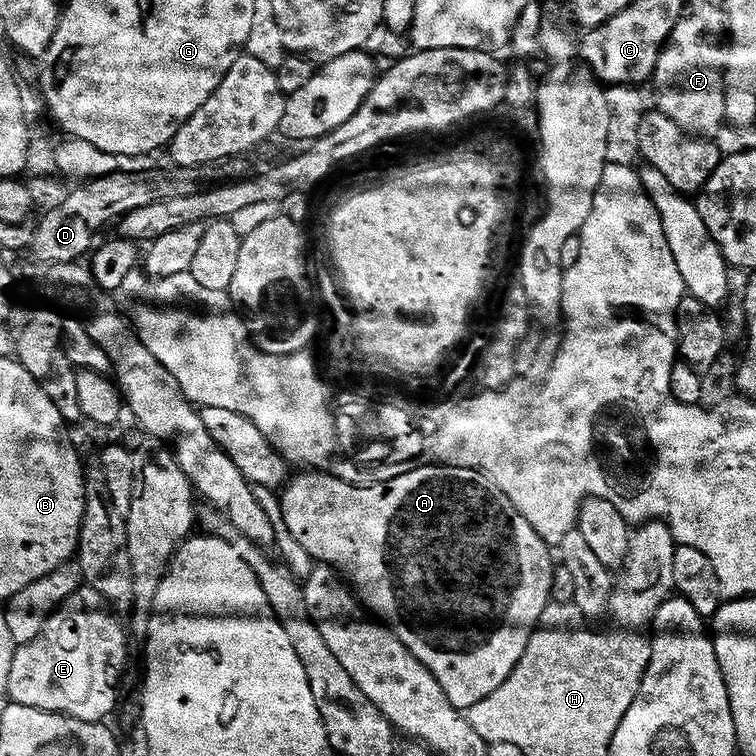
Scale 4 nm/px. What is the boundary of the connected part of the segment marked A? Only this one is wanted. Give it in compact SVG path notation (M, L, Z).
M418 466L410 474L394 478L385 484L379 483L368 487L342 480L339 476L324 470L304 470L301 471L304 472L301 476L293 475L289 479L279 499L290 534L309 552L313 561L335 568L350 585L361 605L375 619L391 628L395 636L408 647L410 654L414 654L414 658L418 658L418 662L422 662L422 666L426 666L426 670L430 670L430 674L438 678L438 686L446 690L446 698L450 698L452 705L467 710L482 702L482 698L494 694L494 690L498 690L498 686L502 686L502 682L510 678L514 666L518 666L529 638L551 601L554 552L534 530L534 526L530 526L530 522L522 518L522 514L513 506L510 498L506 498L506 494L502 494L499 486L479 468L427 467Z

